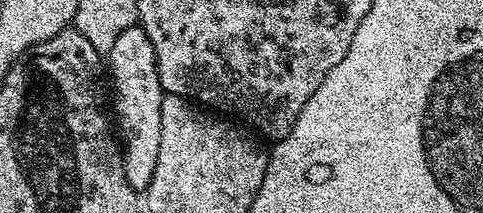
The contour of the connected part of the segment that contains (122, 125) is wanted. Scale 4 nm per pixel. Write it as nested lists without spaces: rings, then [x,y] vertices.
[[[135,24],[120,32],[116,44],[112,44],[108,55],[108,78],[109,81],[110,78],[114,81],[112,114],[120,135],[124,176],[128,176],[128,184],[132,184],[134,190],[144,192],[148,184],[152,184],[152,172],[156,172],[156,156],[160,156],[160,104],[164,91],[160,84],[152,40],[141,25]]]

